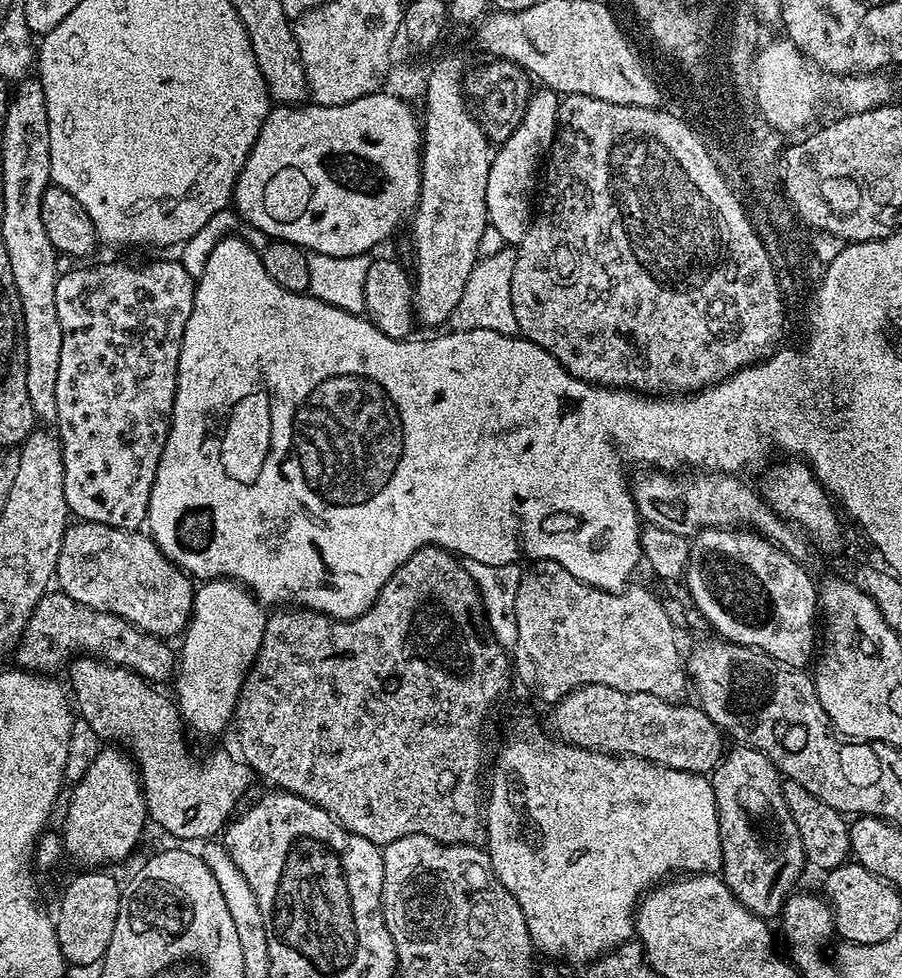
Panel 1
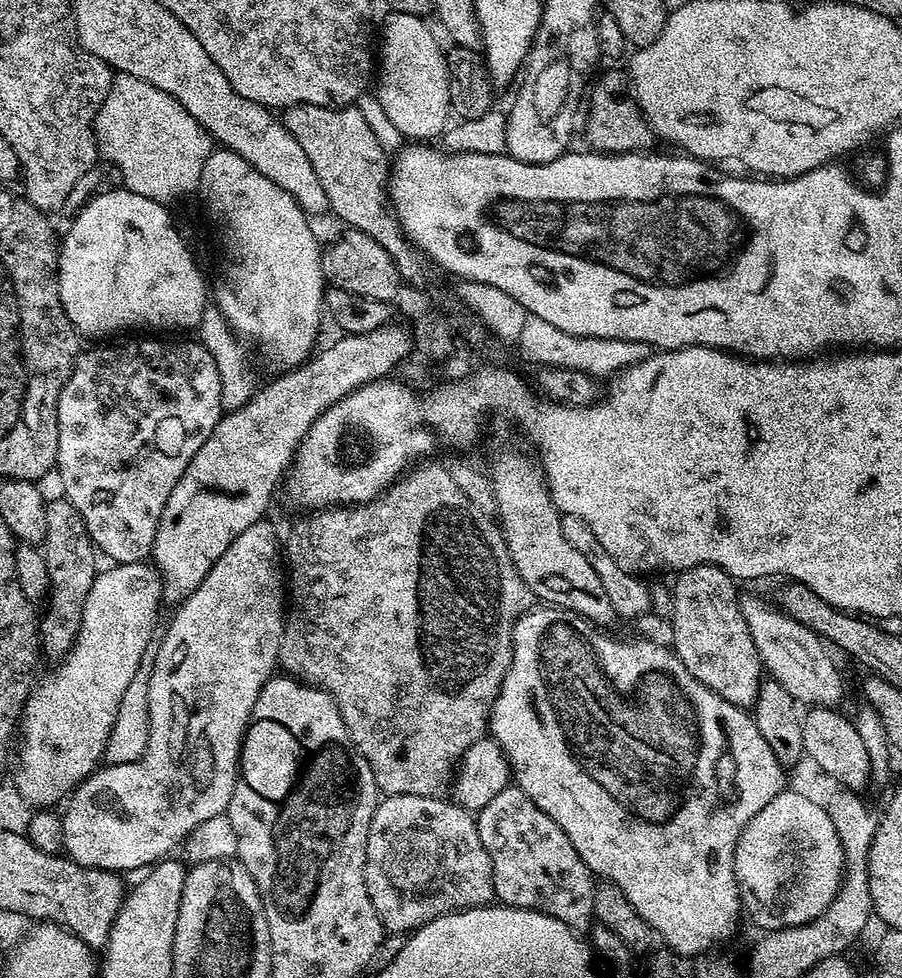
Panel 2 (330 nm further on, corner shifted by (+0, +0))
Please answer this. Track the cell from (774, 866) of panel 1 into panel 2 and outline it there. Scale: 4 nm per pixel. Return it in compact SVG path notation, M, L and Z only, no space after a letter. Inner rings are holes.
M709 564L688 568L679 573L675 580L676 585L672 588L672 651L684 663L686 670L690 670L690 674L694 674L694 678L701 680L707 688L714 690L714 694L734 706L751 709L756 703L756 695L762 683L762 665L740 609L741 597L736 594L737 581L718 566Z

